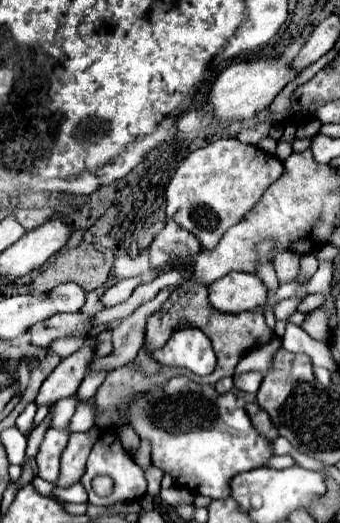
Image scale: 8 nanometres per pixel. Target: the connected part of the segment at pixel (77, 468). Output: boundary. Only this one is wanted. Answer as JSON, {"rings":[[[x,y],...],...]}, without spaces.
{"rings":[[[93,427],[91,431],[85,431],[85,433],[69,435],[69,443],[61,453],[61,475],[59,475],[57,485],[69,487],[79,481],[79,477],[85,473],[87,455],[89,455],[91,447],[95,445],[95,441],[99,439],[99,435],[101,433],[97,427]]]}

